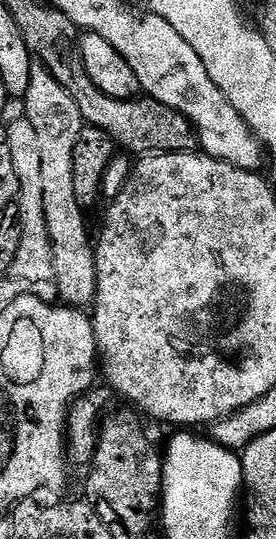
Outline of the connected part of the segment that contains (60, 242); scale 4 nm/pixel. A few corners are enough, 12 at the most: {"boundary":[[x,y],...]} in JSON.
{"boundary":[[32,65],[25,116],[41,200],[58,301],[87,308],[97,268],[73,192],[84,128],[73,96]]}

